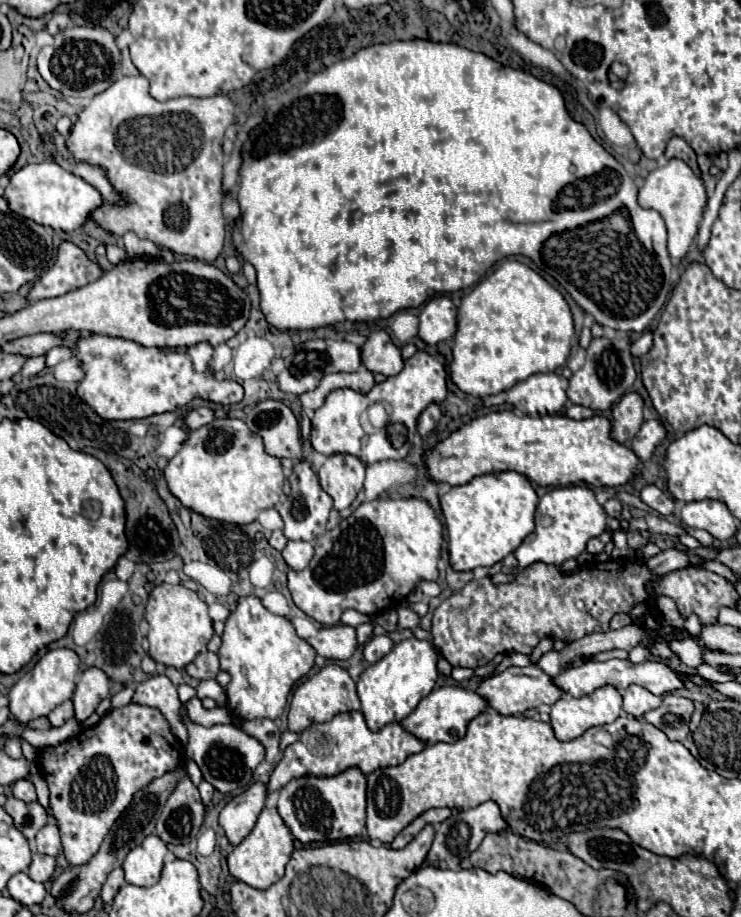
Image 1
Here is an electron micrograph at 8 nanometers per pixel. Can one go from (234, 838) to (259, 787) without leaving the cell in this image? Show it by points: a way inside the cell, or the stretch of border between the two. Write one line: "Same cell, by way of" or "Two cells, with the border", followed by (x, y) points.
Same cell, by way of (231, 831), (254, 806)

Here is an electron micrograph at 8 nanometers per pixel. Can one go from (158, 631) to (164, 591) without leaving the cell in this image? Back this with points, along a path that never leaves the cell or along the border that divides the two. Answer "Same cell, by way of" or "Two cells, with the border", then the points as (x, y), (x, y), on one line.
Same cell, by way of (160, 610)

